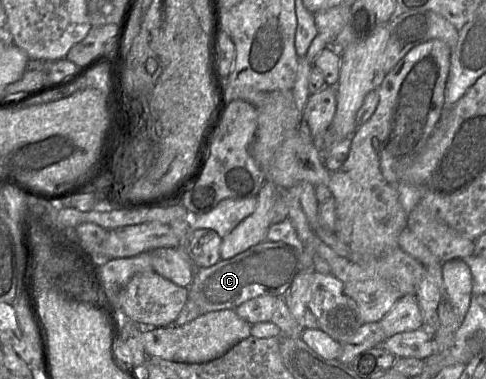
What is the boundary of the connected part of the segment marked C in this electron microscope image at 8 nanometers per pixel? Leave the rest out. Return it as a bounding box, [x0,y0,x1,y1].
[188,239,303,313]

